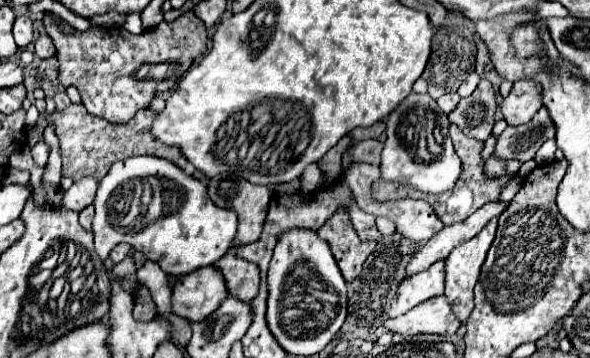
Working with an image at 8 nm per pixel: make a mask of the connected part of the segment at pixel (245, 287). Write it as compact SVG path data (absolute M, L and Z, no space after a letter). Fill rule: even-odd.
M234 252L224 254L224 258L220 258L214 268L218 268L226 280L226 288L228 288L228 296L238 298L242 302L250 302L256 296L258 290L258 276L260 270L256 270L256 266L252 266L250 262L240 260Z

